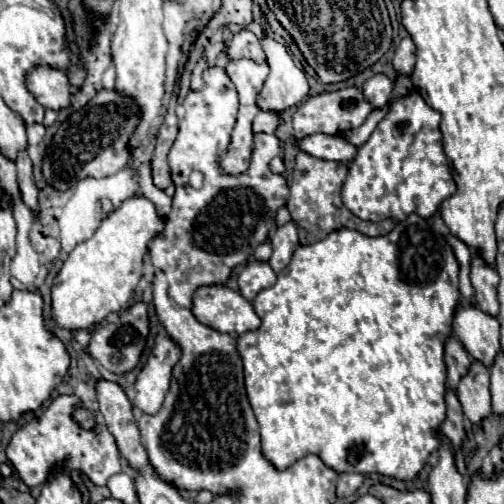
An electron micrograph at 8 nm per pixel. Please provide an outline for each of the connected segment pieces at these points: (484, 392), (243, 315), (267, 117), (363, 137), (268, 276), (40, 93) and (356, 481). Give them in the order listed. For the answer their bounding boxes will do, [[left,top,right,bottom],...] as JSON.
[[456,361,492,425],[192,285,260,337],[254,111,282,133],[344,107,386,147],[238,259,276,301],[26,65,70,109],[338,473,364,497]]

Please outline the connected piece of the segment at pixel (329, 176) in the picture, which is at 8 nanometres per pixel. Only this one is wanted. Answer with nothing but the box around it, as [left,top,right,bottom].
[286,151,394,245]

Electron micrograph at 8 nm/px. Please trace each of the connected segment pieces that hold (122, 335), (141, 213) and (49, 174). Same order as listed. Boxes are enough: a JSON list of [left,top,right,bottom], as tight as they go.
[[88,303,150,375],[52,197,164,331],[42,89,140,191]]

